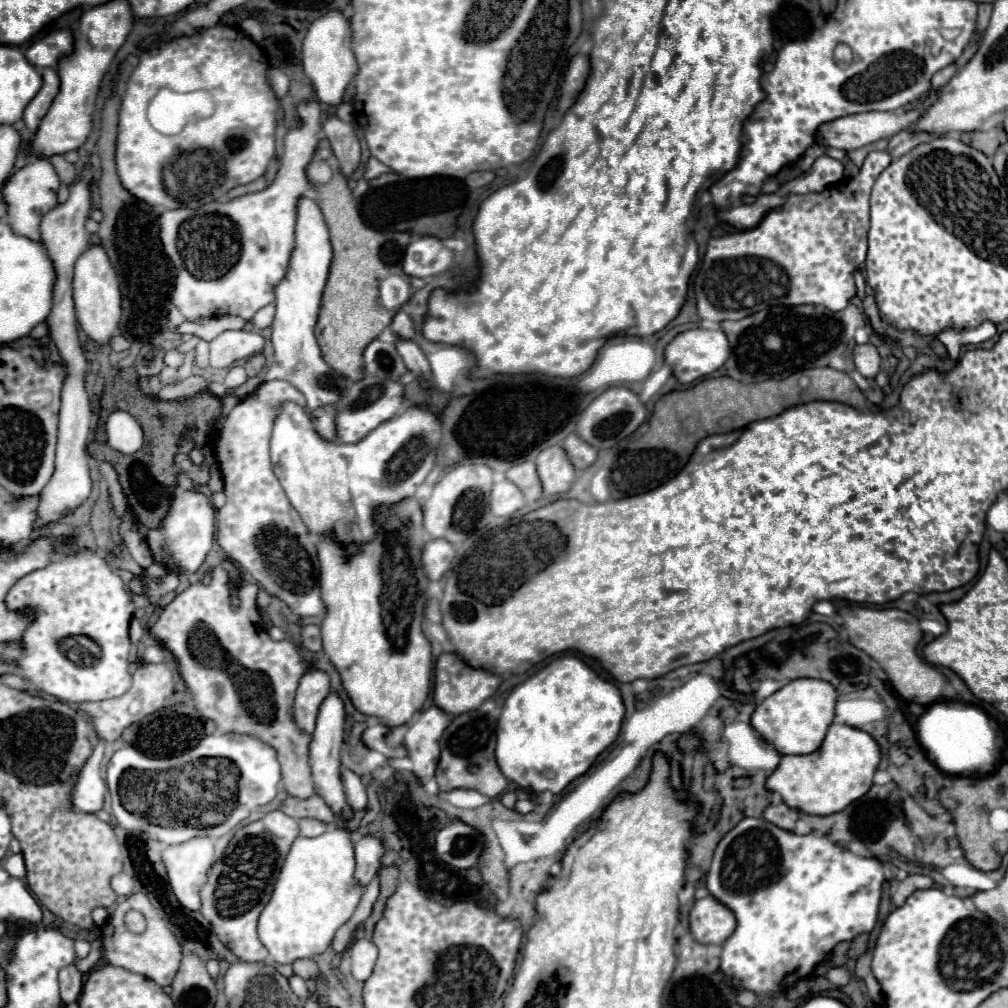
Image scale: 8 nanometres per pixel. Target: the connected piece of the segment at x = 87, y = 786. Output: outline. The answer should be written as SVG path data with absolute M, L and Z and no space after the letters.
M86 762L82 770L78 772L78 780L72 788L70 804L72 810L76 812L98 812L104 804L104 794L106 794L106 782L100 776L100 766L90 768Z

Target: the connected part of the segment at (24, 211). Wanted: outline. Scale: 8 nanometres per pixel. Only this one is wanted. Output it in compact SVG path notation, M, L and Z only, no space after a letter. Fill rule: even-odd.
M34 158L30 160L30 164L26 164L22 170L18 170L4 186L2 186L2 196L4 202L8 206L8 216L6 222L10 224L10 228L14 230L14 234L18 236L26 236L34 242L42 242L40 236L40 220L46 212L50 212L58 200L56 200L56 192L60 188L60 178L56 174L56 170L52 168L48 158Z

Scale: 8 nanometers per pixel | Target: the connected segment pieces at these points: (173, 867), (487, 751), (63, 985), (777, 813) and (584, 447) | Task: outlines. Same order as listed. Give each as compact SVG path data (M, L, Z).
M192 838L184 844L170 846L162 854L168 884L176 900L186 910L200 910L200 888L214 864L214 840Z
M478 710L466 712L456 716L442 734L440 748L442 758L436 770L436 782L442 792L450 792L456 788L478 790L488 798L496 798L506 792L508 780L500 774L500 768L494 760L494 746L496 746L496 720L492 716L480 714Z
M70 964L60 970L60 1000L62 1006L72 1004L82 992L82 972Z
M770 804L764 810L764 818L776 826L780 826L782 830L794 832L794 816L792 810L786 804Z
M570 434L562 442L562 448L568 454L570 462L574 464L574 468L578 468L578 470L592 466L596 460L596 450L592 450L592 446L588 446L586 442L580 442L580 438L576 438L576 434Z

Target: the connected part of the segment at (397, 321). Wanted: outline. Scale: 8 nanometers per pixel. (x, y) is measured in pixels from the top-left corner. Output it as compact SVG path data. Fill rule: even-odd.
M404 310L396 312L396 316L392 318L392 326L390 328L398 338L404 338L404 340L412 338L412 320Z

